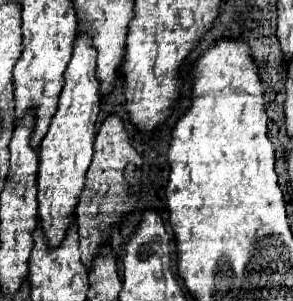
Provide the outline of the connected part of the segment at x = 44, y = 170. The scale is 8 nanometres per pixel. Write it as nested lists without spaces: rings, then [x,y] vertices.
[[[84,30],[78,32],[74,42],[74,54],[66,68],[66,84],[60,94],[58,110],[50,122],[48,134],[40,144],[40,170],[38,170],[38,202],[40,202],[40,224],[50,248],[56,248],[66,238],[66,228],[76,220],[78,198],[84,190],[86,170],[94,154],[96,120],[100,112],[100,94],[96,80],[96,50]]]

